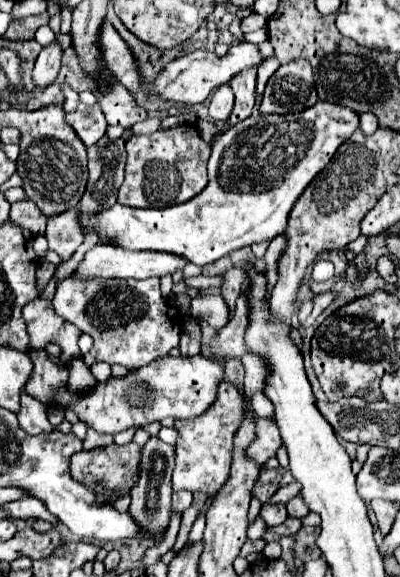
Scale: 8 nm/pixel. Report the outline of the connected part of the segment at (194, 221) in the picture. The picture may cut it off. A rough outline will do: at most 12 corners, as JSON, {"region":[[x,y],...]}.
{"region":[[259,114],[171,208],[81,216],[127,250],[197,266],[283,234],[359,114]]}

